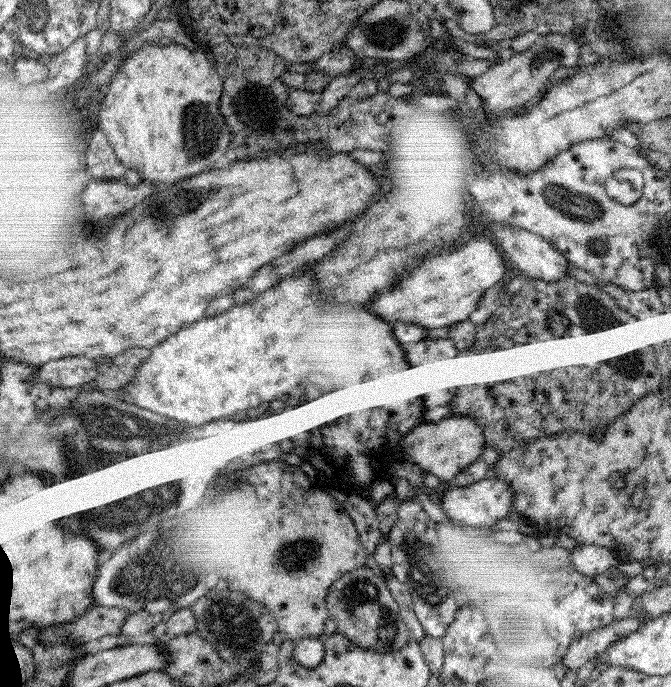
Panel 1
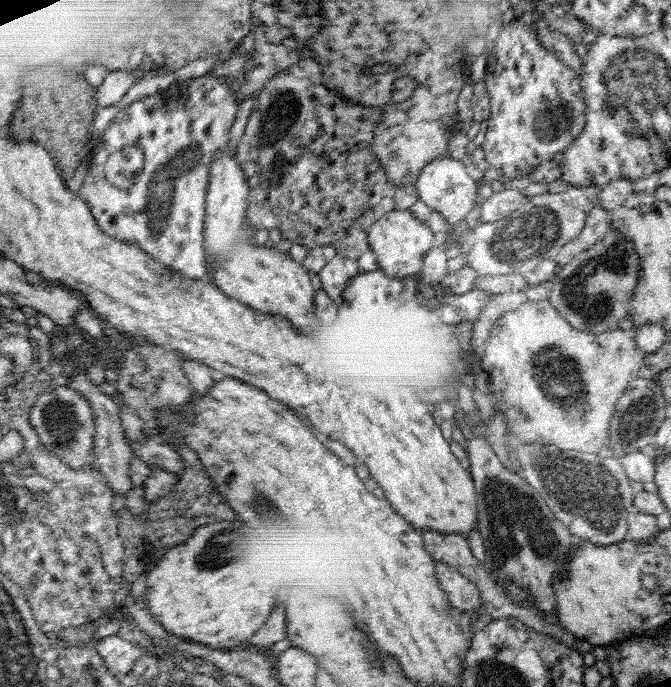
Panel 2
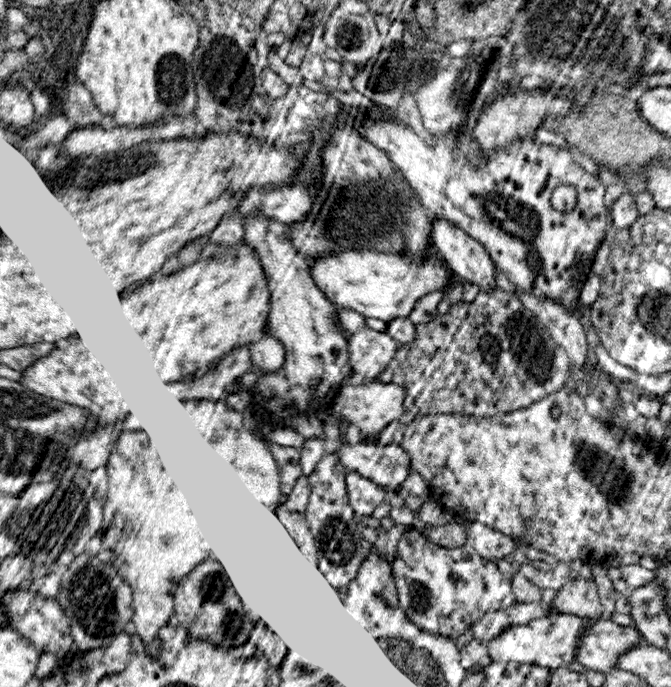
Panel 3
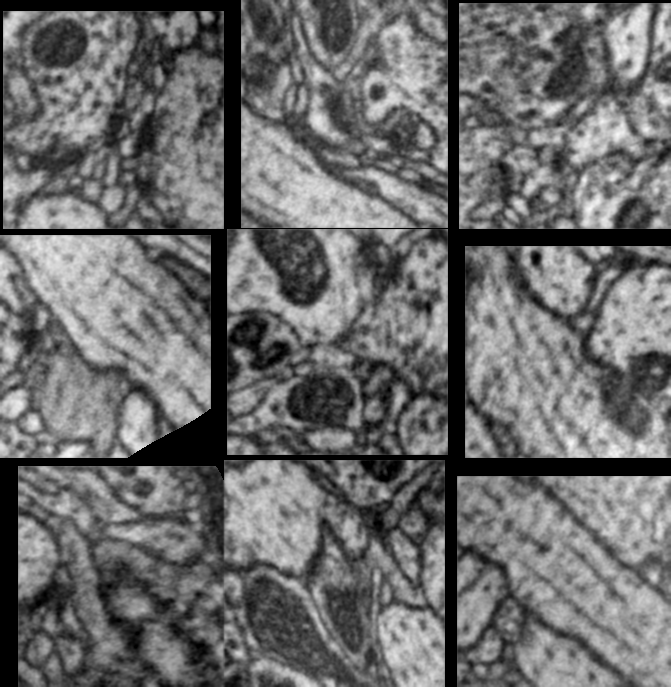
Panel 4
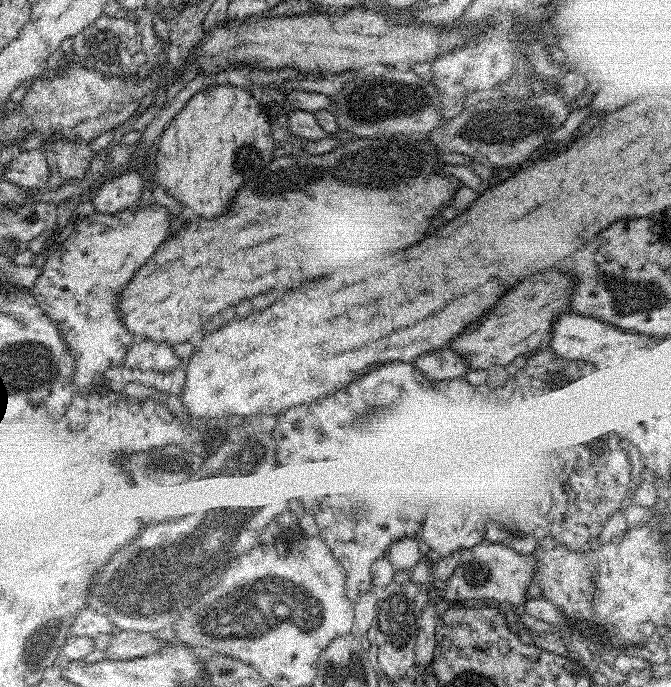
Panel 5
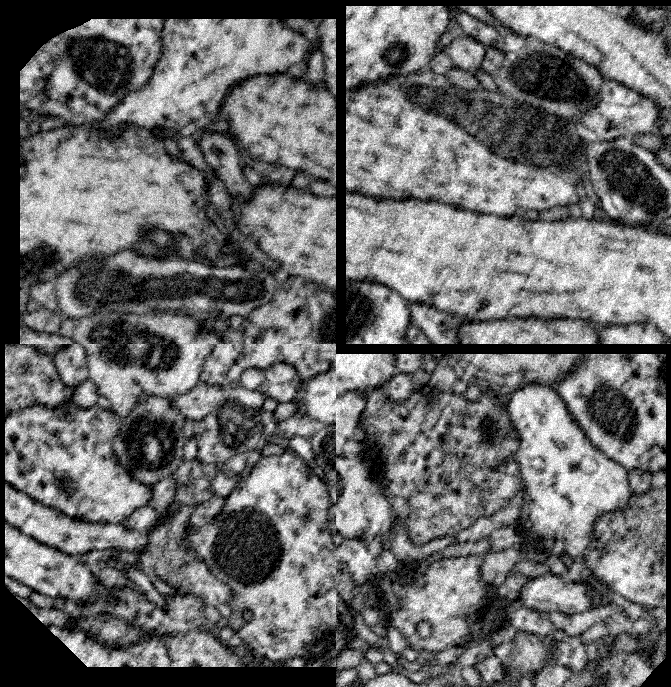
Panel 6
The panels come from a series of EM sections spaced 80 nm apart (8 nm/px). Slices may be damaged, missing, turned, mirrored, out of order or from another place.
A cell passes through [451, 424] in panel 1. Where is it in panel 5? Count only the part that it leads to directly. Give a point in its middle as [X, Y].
[455, 522]

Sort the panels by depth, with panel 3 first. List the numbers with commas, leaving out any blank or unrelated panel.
3, 1, 2, 4, 5, 6

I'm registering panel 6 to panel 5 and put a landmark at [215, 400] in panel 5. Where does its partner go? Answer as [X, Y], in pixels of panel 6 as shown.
[241, 226]

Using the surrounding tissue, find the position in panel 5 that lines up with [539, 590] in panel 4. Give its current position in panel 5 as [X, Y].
[407, 330]

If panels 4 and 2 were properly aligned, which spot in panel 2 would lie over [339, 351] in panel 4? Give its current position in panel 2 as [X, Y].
[512, 288]

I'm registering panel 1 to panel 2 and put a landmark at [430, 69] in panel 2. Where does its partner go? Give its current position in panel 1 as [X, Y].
[625, 515]

